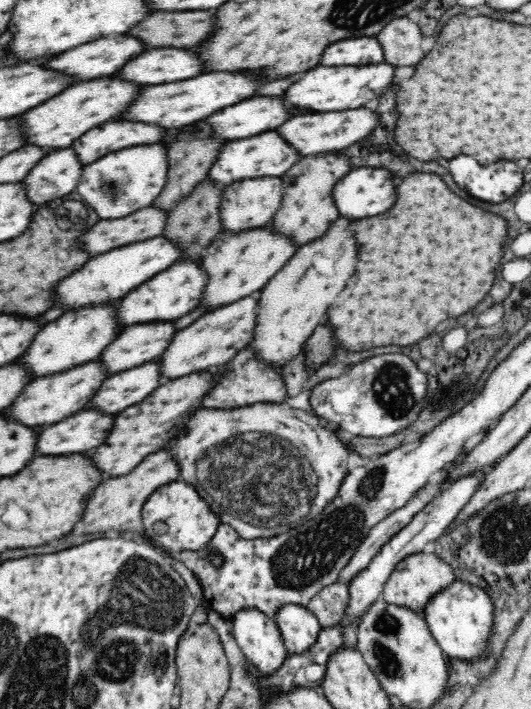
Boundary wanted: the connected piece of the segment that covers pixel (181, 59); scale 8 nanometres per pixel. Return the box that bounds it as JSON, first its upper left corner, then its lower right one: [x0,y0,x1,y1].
[116,48,202,84]

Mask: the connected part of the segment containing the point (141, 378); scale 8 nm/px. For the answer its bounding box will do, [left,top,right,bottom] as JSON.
[90,361,163,414]

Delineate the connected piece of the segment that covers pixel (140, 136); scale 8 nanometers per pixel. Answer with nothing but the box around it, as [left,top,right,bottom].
[71,122,164,165]

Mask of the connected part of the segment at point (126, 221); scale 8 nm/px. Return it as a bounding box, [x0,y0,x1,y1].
[78,206,168,254]

